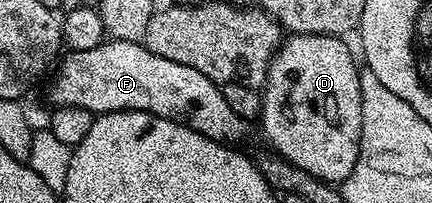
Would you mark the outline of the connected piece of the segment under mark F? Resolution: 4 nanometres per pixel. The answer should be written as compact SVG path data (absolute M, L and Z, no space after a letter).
M106 39L102 41L99 47L92 48L88 51L66 52L62 59L58 62L59 67L49 89L49 97L53 101L53 105L58 108L67 106L75 106L79 109L91 110L95 115L104 115L107 113L119 113L122 111L132 111L134 113L150 113L156 117L162 117L168 121L174 121L180 125L186 125L188 129L194 129L197 133L201 133L207 138L214 141L220 141L228 145L239 145L239 142L245 141L252 137L253 133L247 127L247 121L241 118L228 106L226 99L222 93L222 86L218 82L213 81L207 75L203 75L199 71L195 71L195 67L187 67L183 63L175 63L175 59L163 59L163 55L155 55L150 49L146 49L144 44L138 43L133 39Z

